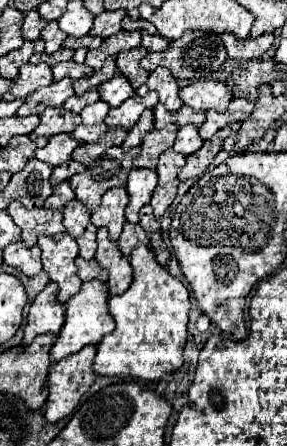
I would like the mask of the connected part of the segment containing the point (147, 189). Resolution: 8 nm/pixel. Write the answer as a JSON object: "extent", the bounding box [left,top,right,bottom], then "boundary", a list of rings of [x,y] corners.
{"extent":[125,168,157,222],"boundary":[[[133,168],[127,182],[129,192],[129,204],[125,210],[125,218],[129,222],[139,222],[139,208],[149,204],[153,190],[157,186],[157,172],[149,168]]]}

